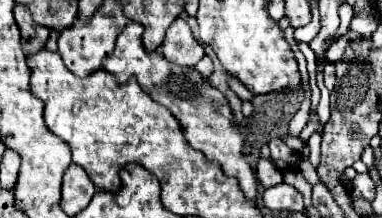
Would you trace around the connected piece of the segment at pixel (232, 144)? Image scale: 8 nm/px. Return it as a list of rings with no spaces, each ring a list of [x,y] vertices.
[[[129,22],[125,26],[125,30],[117,36],[115,50],[103,60],[103,70],[115,74],[119,82],[125,82],[129,80],[129,76],[135,74],[143,92],[147,92],[155,102],[163,104],[181,122],[187,142],[195,150],[201,150],[209,160],[221,164],[221,170],[225,172],[225,176],[237,178],[241,184],[241,190],[245,192],[249,200],[257,200],[259,182],[243,154],[243,148],[247,146],[245,134],[235,122],[233,110],[229,108],[225,94],[213,88],[213,84],[209,84],[209,78],[203,78],[201,74],[197,74],[195,68],[181,68],[165,60],[161,52],[145,52],[145,46],[141,44],[141,28],[143,26],[137,22]]]

